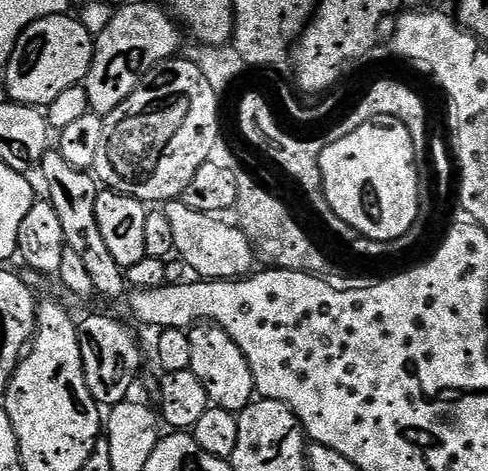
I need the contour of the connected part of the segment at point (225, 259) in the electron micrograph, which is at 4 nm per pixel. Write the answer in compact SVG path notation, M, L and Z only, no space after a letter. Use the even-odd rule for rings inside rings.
M180 198L164 205L168 222L172 222L172 242L177 259L185 264L195 277L204 280L236 280L255 271L256 253L241 228L225 224L225 219L192 210Z

